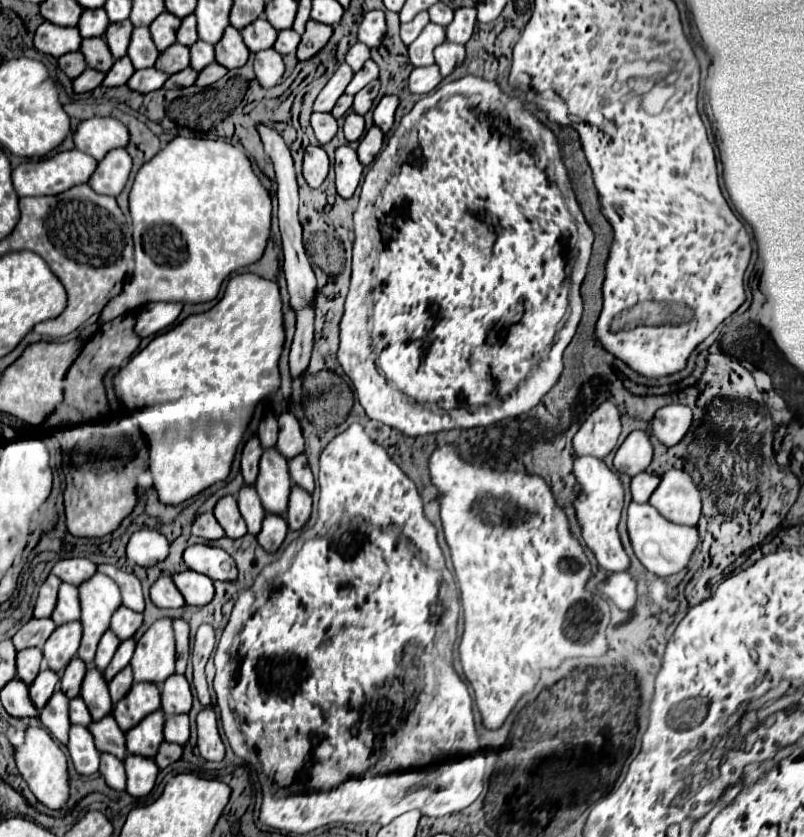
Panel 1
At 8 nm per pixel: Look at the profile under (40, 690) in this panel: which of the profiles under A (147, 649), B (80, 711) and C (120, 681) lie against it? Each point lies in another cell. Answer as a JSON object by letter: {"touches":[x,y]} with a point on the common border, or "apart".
{"A":"apart","B":"apart","C":"apart"}

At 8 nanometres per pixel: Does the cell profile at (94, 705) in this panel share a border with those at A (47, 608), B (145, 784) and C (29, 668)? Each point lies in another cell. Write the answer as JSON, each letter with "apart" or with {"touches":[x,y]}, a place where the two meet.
{"A":"apart","B":"apart","C":"apart"}

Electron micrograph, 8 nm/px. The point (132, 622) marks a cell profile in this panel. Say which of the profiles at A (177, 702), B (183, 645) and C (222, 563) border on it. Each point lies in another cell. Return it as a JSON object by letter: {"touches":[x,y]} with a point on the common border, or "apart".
{"A":"apart","B":"apart","C":"apart"}

